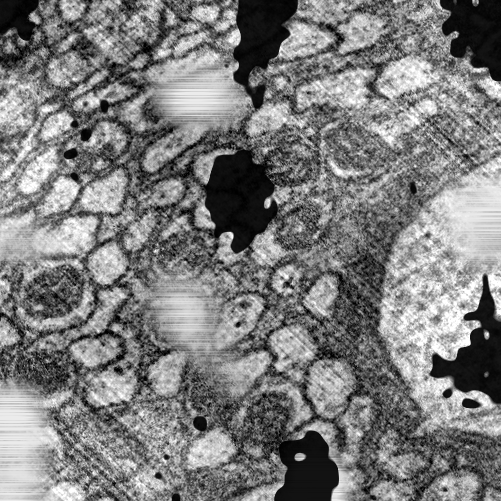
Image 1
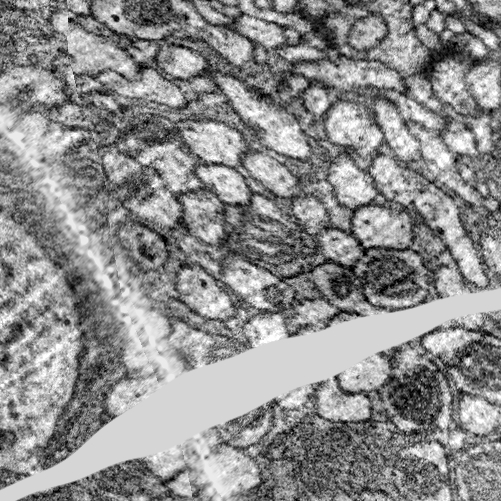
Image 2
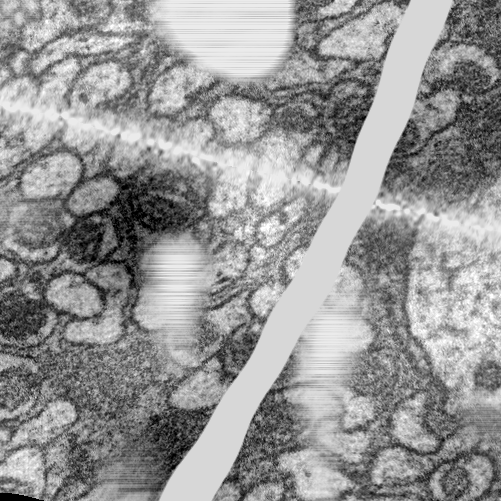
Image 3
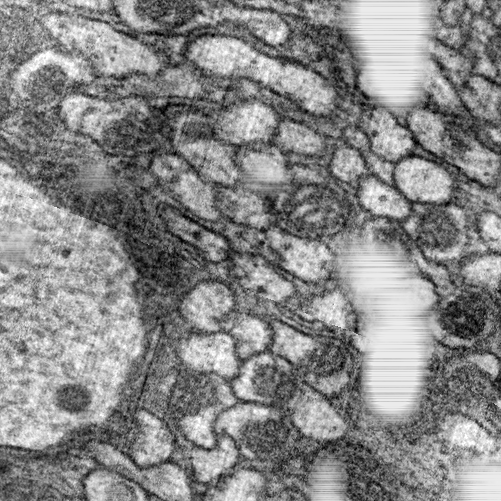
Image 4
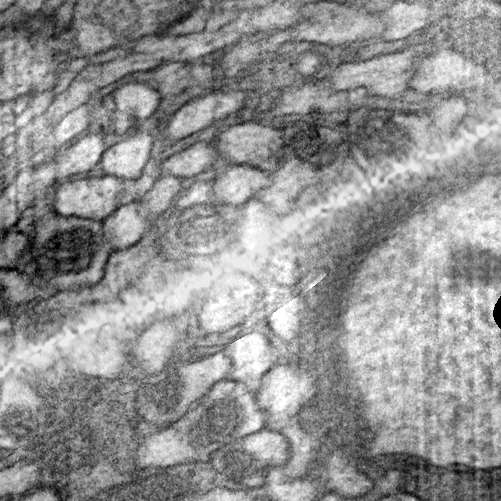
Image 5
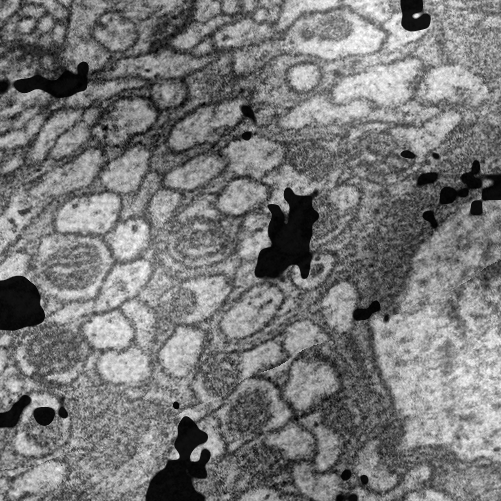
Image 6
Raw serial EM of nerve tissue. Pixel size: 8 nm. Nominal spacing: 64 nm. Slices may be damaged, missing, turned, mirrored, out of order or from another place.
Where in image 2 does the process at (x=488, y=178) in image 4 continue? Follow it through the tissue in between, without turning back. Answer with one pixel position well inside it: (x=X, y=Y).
(x=442, y=214)

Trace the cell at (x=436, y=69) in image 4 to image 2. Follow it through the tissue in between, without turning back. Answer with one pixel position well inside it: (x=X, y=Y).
(x=393, y=127)

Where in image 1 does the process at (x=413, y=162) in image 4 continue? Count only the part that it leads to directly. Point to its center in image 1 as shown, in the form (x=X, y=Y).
(x=75, y=235)

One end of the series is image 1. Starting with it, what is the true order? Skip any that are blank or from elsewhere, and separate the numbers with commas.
1, 5, 6, 2, 3, 4

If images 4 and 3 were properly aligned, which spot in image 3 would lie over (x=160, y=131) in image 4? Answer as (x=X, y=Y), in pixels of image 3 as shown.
(x=330, y=117)

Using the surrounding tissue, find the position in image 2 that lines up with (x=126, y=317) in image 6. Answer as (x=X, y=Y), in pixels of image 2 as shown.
(x=334, y=317)

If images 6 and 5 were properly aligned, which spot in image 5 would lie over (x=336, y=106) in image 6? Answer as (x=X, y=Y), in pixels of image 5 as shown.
(x=341, y=94)

